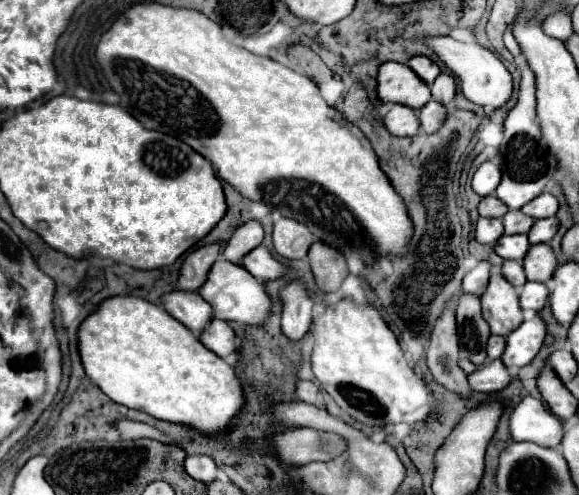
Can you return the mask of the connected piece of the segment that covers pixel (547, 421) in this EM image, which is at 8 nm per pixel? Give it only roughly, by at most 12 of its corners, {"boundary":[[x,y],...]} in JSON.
{"boundary":[[531,395],[513,407],[513,441],[557,447],[561,419]]}

